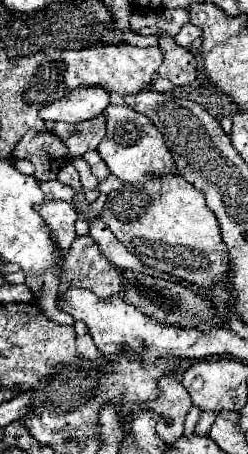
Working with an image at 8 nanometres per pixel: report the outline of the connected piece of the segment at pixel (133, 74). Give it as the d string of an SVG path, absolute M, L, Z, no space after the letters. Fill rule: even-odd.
M97 46L85 50L67 50L63 52L63 60L67 64L65 84L69 90L99 86L111 94L131 96L145 92L151 82L157 78L157 70L163 62L163 50L159 46L137 48L137 46Z

